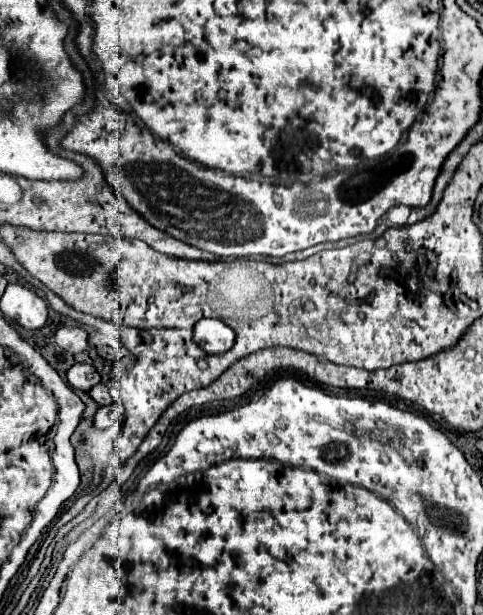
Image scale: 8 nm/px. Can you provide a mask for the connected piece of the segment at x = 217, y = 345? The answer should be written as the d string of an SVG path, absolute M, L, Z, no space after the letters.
M201 318L193 328L193 340L209 354L223 354L235 342L235 332L215 318Z

